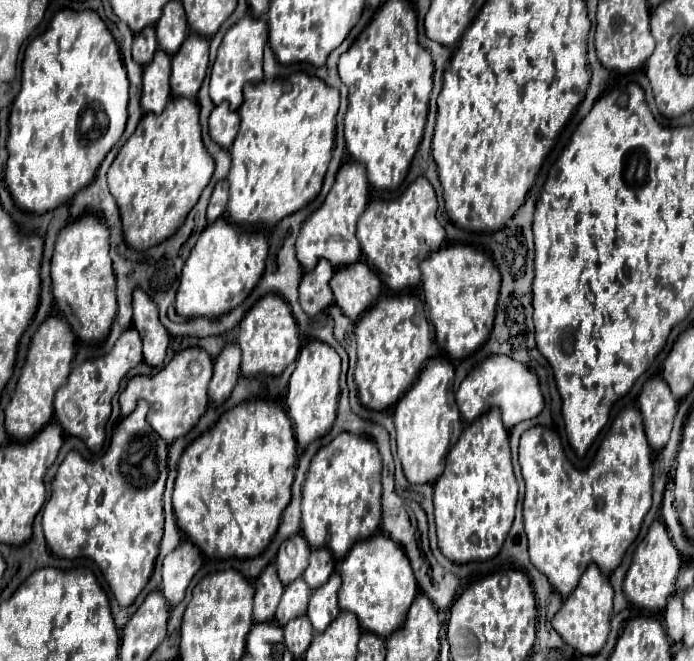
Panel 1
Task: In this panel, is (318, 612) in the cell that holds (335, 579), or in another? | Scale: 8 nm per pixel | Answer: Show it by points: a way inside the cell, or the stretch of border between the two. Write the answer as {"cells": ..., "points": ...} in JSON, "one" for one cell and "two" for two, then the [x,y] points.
{"cells":"one","points":[[322,600]]}

